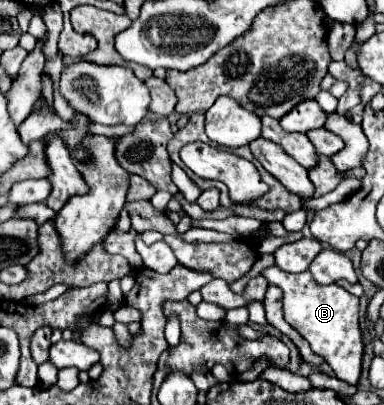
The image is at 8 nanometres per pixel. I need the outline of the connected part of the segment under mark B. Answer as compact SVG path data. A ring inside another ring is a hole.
M273 265L265 269L263 275L271 285L277 285L283 289L285 321L309 341L311 349L317 355L325 357L325 361L335 371L337 379L357 385L361 377L361 361L365 353L363 335L359 327L359 299L335 283L319 285L309 271L287 273L287 271L281 271L277 265Z

